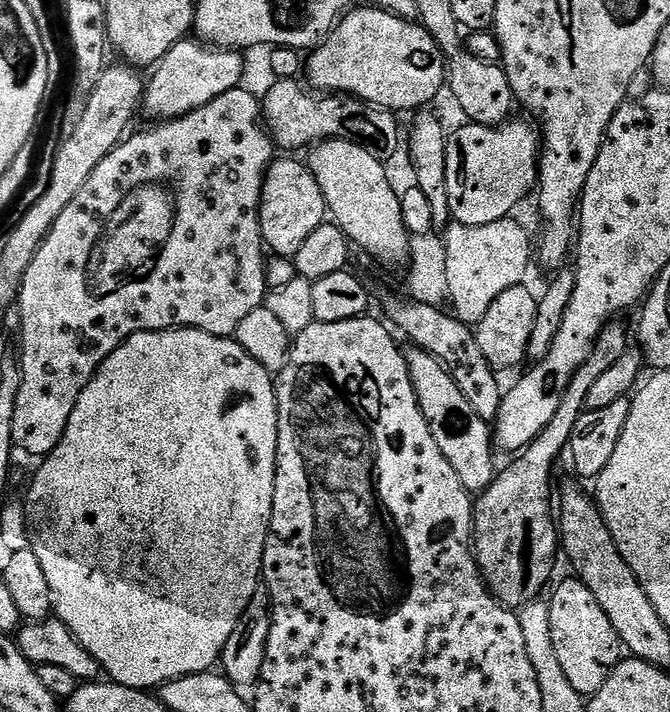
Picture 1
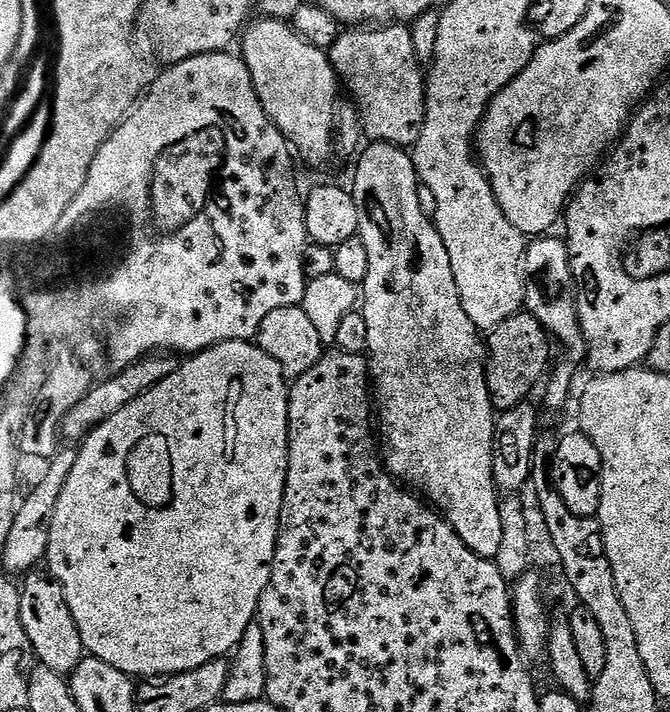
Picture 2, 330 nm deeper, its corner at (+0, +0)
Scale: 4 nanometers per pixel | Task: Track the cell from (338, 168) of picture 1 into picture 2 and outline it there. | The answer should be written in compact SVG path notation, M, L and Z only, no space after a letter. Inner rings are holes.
M257 19L247 25L242 36L244 65L250 70L254 90L266 114L287 138L295 155L312 168L320 168L334 156L334 133L338 99L338 77L328 60L328 53L310 46L293 30L291 23L282 20ZM301 156L301 157L300 157Z

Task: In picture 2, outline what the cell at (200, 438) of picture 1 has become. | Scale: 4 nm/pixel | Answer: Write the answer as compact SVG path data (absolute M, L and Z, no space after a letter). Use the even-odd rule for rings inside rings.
M231 340L215 344L213 348L189 355L185 360L188 361L185 364L183 361L177 366L174 374L170 374L170 378L162 378L162 382L158 382L158 386L146 390L146 394L142 394L142 398L134 398L134 402L130 402L130 406L118 410L118 414L114 414L114 418L106 418L106 422L102 422L89 436L84 437L77 451L74 470L70 471L70 476L62 487L61 497L58 498L57 506L54 508L53 521L50 522L49 548L46 557L46 565L48 564L49 569L47 568L47 571L52 579L58 581L66 594L66 606L70 606L70 614L74 614L78 634L82 634L85 653L97 656L102 662L110 662L110 666L114 666L114 670L122 670L127 676L133 678L182 674L186 670L198 670L198 666L206 666L206 662L211 660L227 657L244 637L246 630L257 619L260 611L260 599L270 582L272 563L276 553L276 539L280 533L282 498L286 490L286 470L288 469L288 389L290 387L282 366L278 366L278 362L274 362L274 358L270 358L270 354L266 354L266 350L262 350L259 344L246 340Z

